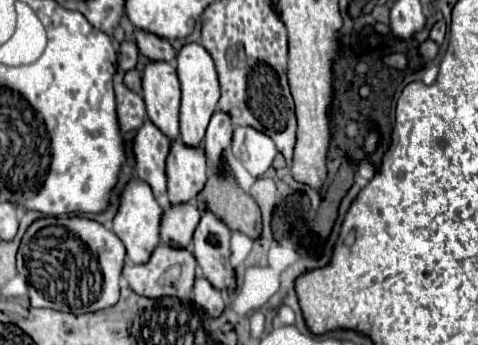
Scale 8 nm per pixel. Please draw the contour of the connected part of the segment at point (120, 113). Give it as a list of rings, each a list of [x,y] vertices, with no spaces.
[[[117,69],[113,77],[113,87],[115,96],[117,96],[117,120],[121,132],[131,132],[137,130],[143,120],[145,120],[145,104],[141,96],[135,92],[129,92],[129,89],[123,84],[125,72]]]

